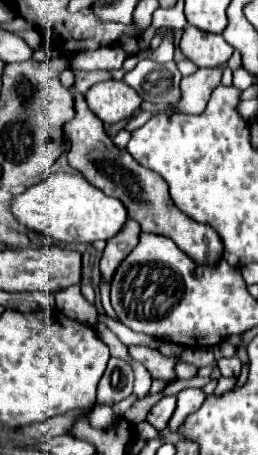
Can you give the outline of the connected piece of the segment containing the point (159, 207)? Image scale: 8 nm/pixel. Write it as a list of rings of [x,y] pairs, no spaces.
[[[76,92],[72,96],[74,96],[76,116],[64,124],[64,142],[62,142],[68,156],[68,164],[76,172],[80,172],[92,186],[124,202],[124,206],[128,206],[128,214],[132,214],[132,220],[140,222],[142,232],[152,232],[172,238],[176,246],[182,252],[186,252],[194,262],[216,264],[216,260],[222,256],[224,250],[218,232],[212,226],[200,224],[190,216],[186,216],[182,210],[178,210],[168,194],[168,184],[164,182],[164,178],[140,166],[128,150],[116,148],[112,138],[106,134],[102,120],[96,118],[94,112],[88,108],[84,94]]]

